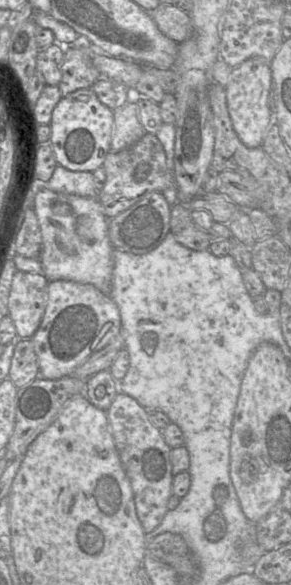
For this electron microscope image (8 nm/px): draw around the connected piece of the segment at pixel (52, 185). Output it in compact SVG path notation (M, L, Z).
M57 165L46 189L54 192L75 194L82 197L97 198L93 172L70 171Z

